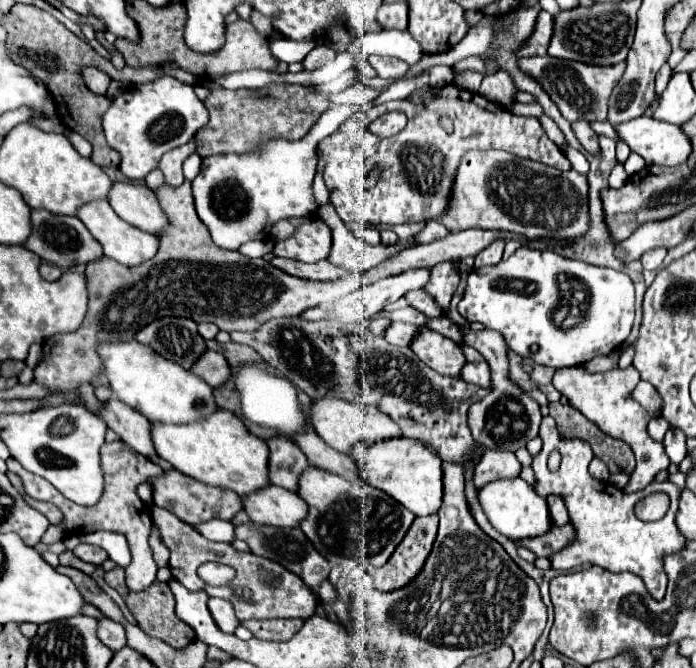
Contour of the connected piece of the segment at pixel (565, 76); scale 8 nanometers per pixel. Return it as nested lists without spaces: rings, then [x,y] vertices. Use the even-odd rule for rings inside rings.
[[[531,56],[531,58],[519,58],[517,66],[523,74],[531,76],[557,104],[559,112],[565,120],[577,120],[583,116],[585,120],[605,120],[607,114],[607,96],[611,96],[615,84],[619,82],[619,76],[623,74],[625,62],[617,64],[615,68],[599,68],[591,64],[579,64],[571,60],[559,60],[551,56]]]

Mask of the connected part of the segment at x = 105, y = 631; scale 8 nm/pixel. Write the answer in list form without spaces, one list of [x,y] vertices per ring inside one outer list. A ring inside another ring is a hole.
[[[101,618],[99,620],[97,636],[113,652],[117,652],[119,648],[125,646],[125,628],[123,628],[123,624],[119,624],[119,622],[111,620],[111,618]]]

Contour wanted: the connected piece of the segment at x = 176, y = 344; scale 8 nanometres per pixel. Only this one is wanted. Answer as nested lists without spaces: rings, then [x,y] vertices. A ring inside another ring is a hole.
[[[159,318],[141,328],[135,338],[151,346],[163,358],[191,368],[205,350],[205,340],[197,332],[197,324],[187,318]]]

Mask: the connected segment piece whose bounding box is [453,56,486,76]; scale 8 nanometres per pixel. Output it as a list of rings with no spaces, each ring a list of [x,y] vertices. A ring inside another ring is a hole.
[[[470,56],[468,58],[465,58],[455,64],[453,67],[457,70],[472,69],[481,73],[483,76],[486,75],[485,64],[479,57],[476,56]]]

